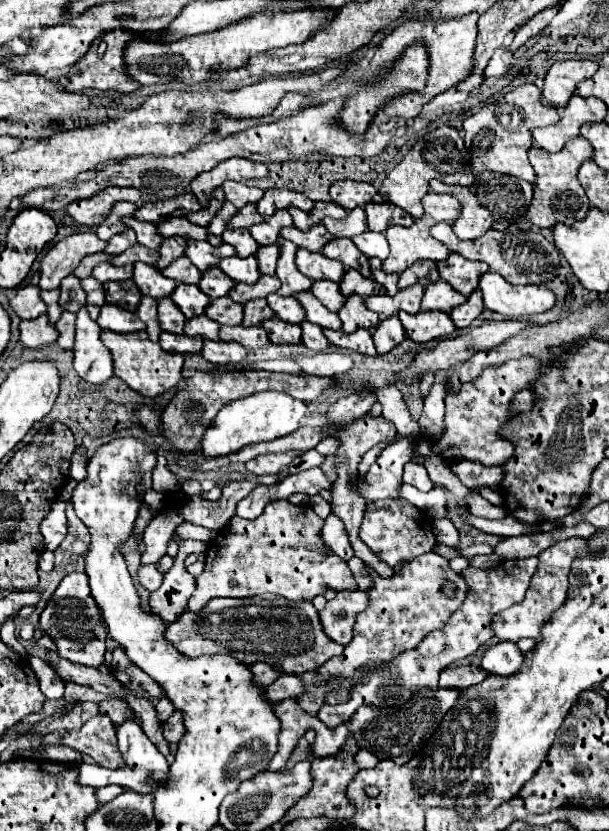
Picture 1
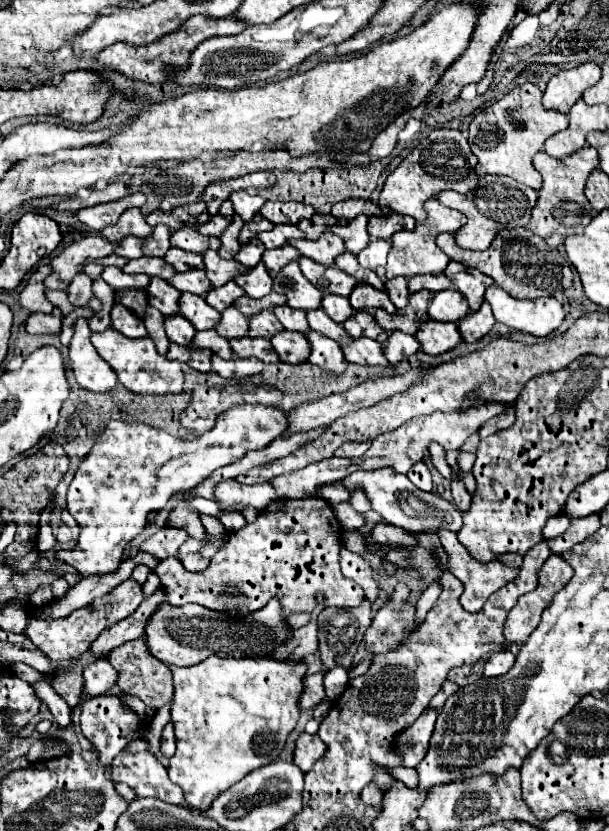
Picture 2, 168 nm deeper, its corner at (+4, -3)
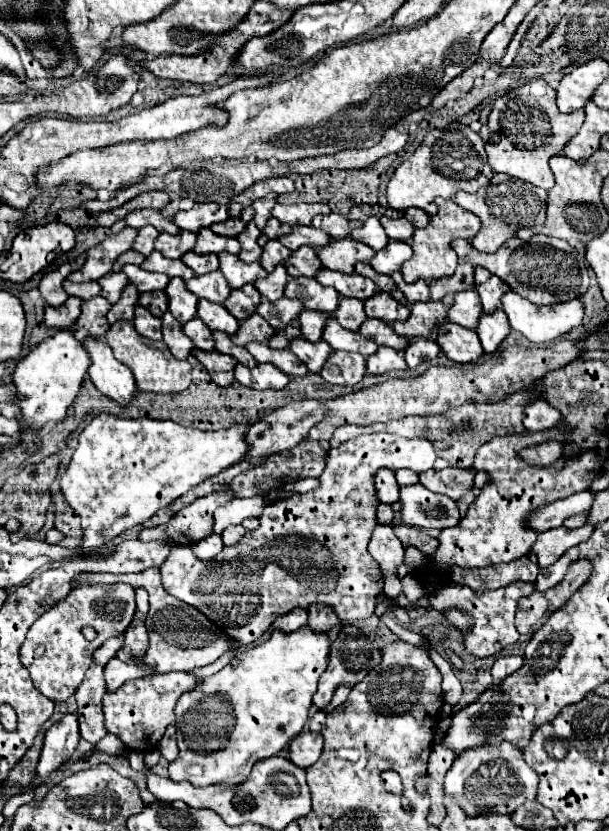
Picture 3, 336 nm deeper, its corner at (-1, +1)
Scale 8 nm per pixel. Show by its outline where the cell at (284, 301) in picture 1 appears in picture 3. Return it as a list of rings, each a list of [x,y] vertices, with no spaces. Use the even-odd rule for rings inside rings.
[[[305,309],[301,313],[301,317],[297,317],[299,325],[301,325],[301,335],[309,341],[319,341],[321,339],[321,331],[323,331],[323,325],[325,321],[329,319],[329,315],[325,313],[319,313],[319,311],[309,311]]]

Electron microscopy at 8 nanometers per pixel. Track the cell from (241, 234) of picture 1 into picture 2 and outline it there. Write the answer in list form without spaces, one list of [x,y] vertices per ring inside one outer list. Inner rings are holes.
[[[252,239],[248,245],[242,245],[240,253],[236,255],[236,261],[240,261],[248,269],[254,269],[260,263],[264,251],[266,251],[266,247],[262,247],[258,239]]]

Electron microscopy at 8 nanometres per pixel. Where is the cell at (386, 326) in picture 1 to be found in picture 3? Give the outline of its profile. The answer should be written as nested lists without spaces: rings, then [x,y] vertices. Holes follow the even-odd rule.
[[[409,339],[409,347],[403,351],[405,361],[411,369],[415,369],[425,359],[437,357],[439,353],[441,353],[441,349],[433,339]]]

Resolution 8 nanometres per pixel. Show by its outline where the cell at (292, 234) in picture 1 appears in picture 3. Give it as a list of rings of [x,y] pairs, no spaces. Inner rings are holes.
[[[333,239],[333,243],[327,243],[325,247],[315,249],[321,263],[333,271],[341,273],[353,273],[353,267],[357,261],[369,261],[373,257],[373,249],[357,243],[355,239]]]

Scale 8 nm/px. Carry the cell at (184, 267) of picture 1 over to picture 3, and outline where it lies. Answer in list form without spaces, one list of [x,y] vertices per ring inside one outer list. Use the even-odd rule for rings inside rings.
[[[213,271],[209,275],[197,275],[193,279],[187,279],[185,285],[197,297],[205,297],[205,299],[215,301],[215,303],[223,303],[227,299],[229,291],[231,291],[229,283],[225,281],[225,277],[219,271]]]

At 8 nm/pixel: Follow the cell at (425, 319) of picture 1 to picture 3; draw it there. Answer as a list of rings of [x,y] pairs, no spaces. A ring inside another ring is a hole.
[[[443,323],[441,331],[437,335],[437,343],[441,351],[457,361],[457,363],[471,363],[477,361],[483,353],[483,347],[479,343],[479,337],[475,331],[469,331],[465,327],[457,327],[455,323]]]

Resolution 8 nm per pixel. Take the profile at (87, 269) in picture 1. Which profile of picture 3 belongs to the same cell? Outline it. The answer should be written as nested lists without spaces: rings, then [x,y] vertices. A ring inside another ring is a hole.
[[[127,251],[125,255],[121,255],[121,259],[117,259],[117,263],[113,265],[113,271],[121,271],[121,267],[125,265],[125,263],[135,263],[135,265],[141,265],[145,261],[145,257],[141,255],[141,253],[137,253],[137,251]]]

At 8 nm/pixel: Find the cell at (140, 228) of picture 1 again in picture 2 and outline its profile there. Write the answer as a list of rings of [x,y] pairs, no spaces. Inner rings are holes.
[[[156,225],[154,235],[144,239],[144,253],[154,255],[154,257],[164,257],[166,251],[172,247],[170,237],[172,237],[172,229],[168,229],[164,225]]]

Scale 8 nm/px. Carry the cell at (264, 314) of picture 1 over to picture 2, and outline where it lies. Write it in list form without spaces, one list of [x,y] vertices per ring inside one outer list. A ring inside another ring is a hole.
[[[262,311],[262,315],[256,315],[256,319],[250,319],[250,331],[248,331],[250,337],[270,339],[280,331],[284,331],[284,327],[272,311]]]

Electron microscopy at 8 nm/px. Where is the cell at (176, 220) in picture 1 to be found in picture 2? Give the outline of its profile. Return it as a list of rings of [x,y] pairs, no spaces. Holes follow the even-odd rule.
[[[184,227],[184,229],[176,231],[170,241],[172,241],[174,247],[180,247],[180,249],[192,251],[192,253],[204,253],[208,249],[214,249],[214,251],[220,249],[220,239],[218,237],[208,239],[208,237],[200,235],[194,227]]]

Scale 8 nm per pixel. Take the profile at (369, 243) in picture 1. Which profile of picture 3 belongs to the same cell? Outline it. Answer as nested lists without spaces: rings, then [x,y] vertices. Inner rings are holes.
[[[389,241],[385,249],[377,251],[369,265],[383,275],[391,275],[393,271],[399,271],[403,261],[407,261],[413,255],[413,249],[405,241]]]

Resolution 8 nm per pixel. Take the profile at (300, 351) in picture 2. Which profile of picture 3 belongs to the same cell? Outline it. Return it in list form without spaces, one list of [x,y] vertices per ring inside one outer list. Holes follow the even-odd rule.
[[[293,339],[293,343],[289,345],[289,349],[307,365],[309,371],[321,371],[325,359],[329,357],[329,353],[333,351],[329,347],[329,343],[325,343],[323,339],[317,343],[309,343],[307,339]]]

